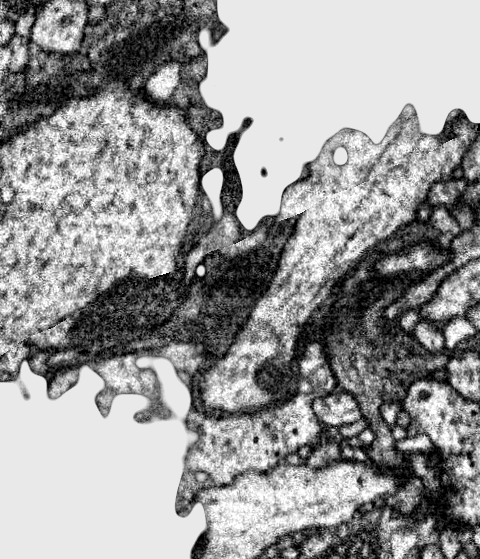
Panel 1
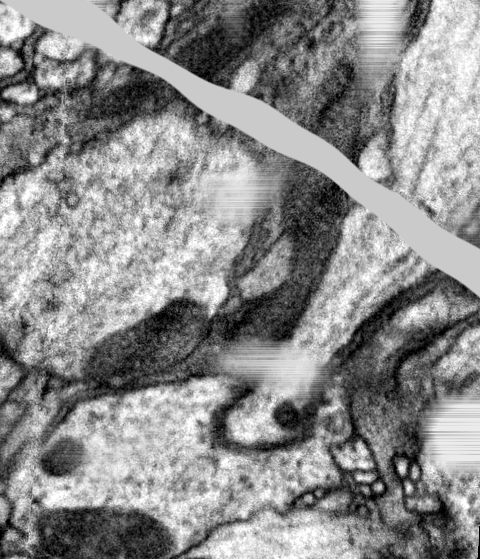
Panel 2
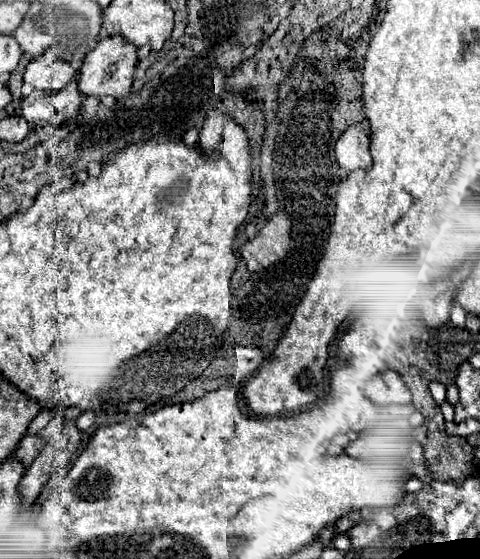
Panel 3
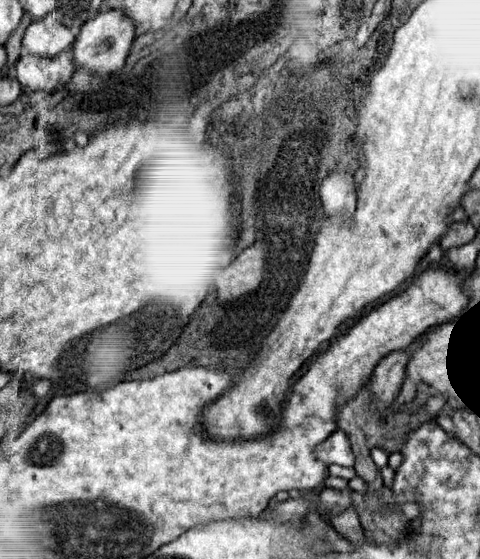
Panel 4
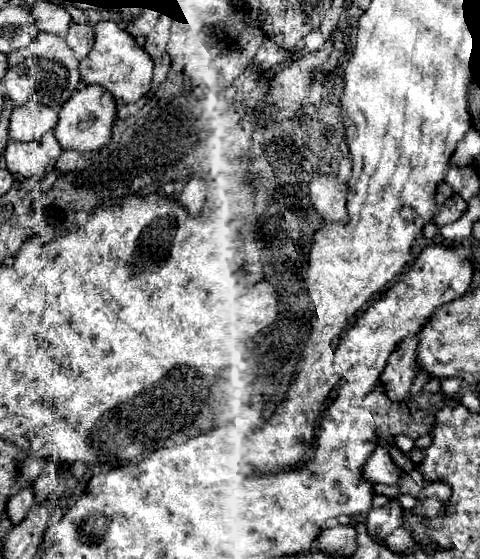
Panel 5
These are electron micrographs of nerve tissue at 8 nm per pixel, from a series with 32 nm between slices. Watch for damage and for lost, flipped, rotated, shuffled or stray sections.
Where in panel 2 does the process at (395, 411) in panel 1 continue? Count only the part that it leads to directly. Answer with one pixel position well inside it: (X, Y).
(402, 466)

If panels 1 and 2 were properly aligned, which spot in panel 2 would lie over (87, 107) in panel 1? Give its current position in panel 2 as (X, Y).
(153, 121)

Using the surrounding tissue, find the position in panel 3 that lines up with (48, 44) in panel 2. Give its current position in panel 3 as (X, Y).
(34, 73)

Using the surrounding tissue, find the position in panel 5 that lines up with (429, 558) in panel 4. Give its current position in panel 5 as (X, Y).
(471, 535)

